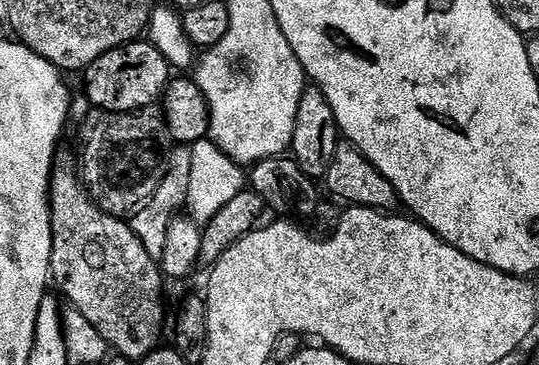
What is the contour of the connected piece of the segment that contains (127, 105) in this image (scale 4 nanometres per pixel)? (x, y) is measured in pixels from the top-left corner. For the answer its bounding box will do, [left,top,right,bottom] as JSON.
[85,42,173,112]

